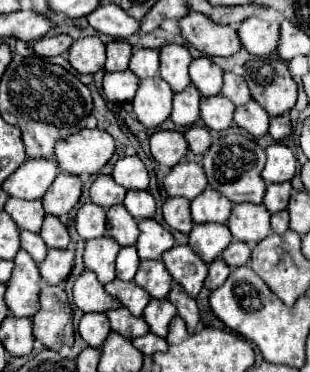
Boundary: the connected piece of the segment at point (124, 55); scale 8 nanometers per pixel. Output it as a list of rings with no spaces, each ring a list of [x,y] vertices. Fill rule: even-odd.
[[[113,40],[107,44],[107,62],[105,62],[105,70],[107,72],[117,72],[117,70],[125,70],[129,66],[129,58],[131,58],[131,44],[123,42],[123,40]]]

